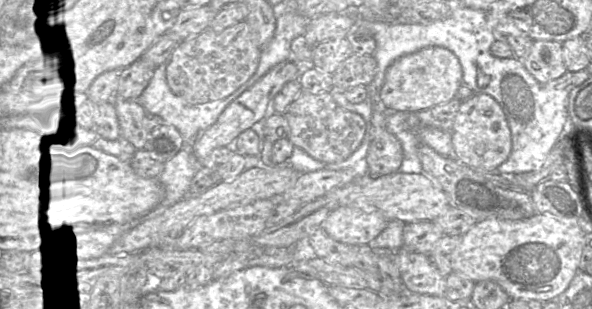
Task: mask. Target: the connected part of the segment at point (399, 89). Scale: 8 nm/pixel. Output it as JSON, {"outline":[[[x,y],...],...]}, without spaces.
{"outline":[[[427,47],[399,58],[389,68],[379,97],[388,108],[417,113],[455,99],[462,84],[463,69],[456,54],[444,47]]]}

